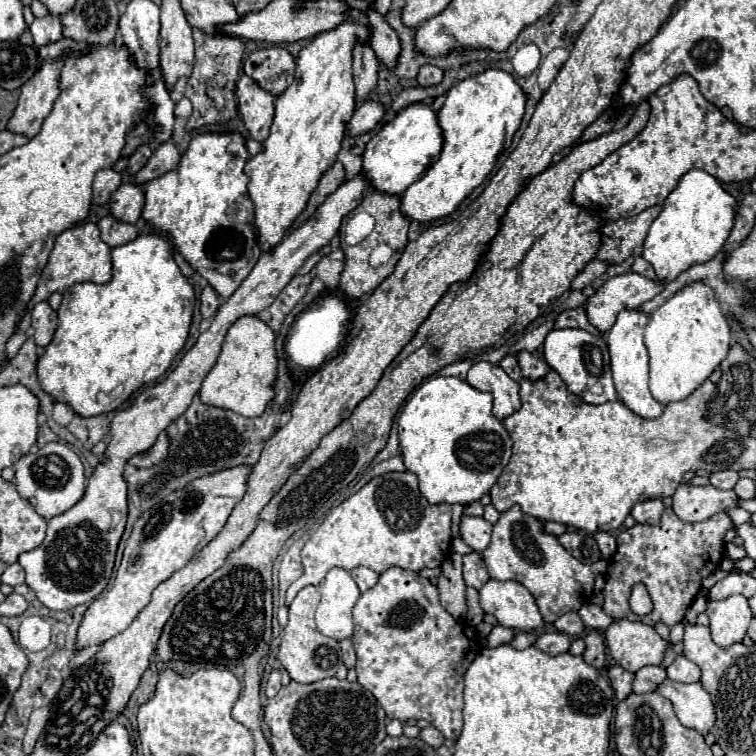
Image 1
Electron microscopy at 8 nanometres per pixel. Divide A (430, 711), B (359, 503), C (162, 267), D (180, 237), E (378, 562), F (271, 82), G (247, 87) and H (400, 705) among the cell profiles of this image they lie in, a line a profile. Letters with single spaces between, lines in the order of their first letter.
A H
B E
C
D
F
G

